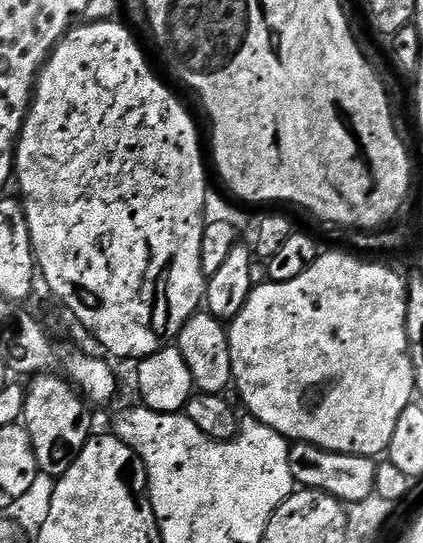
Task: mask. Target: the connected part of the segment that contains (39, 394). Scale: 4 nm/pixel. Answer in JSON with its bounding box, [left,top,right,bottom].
[22,373,93,479]

